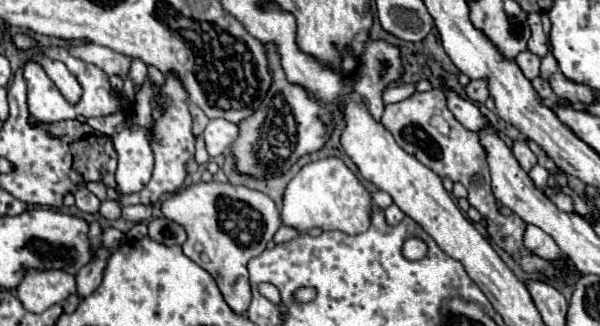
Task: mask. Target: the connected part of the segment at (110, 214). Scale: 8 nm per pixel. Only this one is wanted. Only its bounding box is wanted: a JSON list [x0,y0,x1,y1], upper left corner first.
[99,199,121,221]

